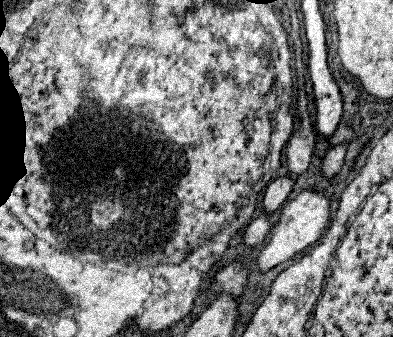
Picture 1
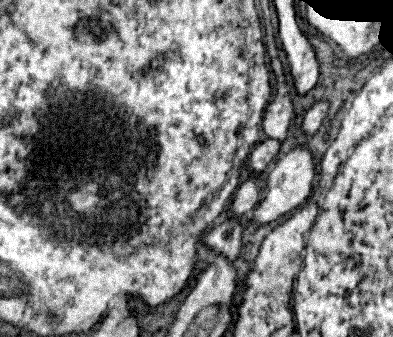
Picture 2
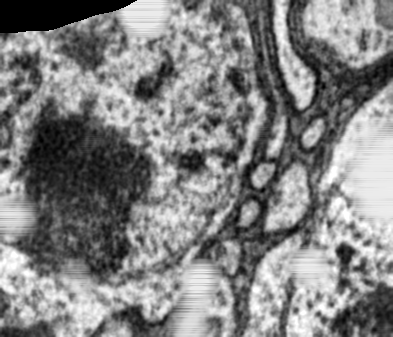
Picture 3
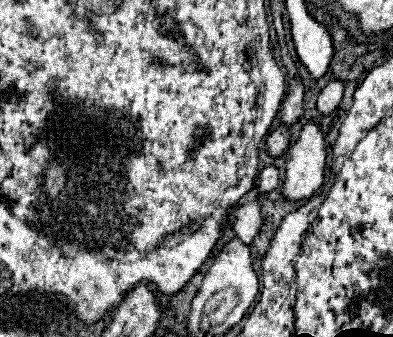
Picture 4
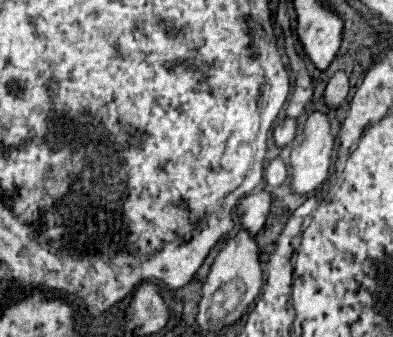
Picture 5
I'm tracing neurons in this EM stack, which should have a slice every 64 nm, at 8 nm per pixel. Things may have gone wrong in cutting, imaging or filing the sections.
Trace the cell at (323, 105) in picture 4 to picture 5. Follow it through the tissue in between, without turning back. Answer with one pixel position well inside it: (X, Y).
(335, 95)

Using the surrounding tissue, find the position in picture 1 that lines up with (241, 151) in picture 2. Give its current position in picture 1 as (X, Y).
(266, 178)

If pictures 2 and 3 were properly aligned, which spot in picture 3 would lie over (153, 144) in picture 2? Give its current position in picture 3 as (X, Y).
(144, 169)

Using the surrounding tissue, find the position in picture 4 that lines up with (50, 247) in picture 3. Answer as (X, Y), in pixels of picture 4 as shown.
(60, 223)

